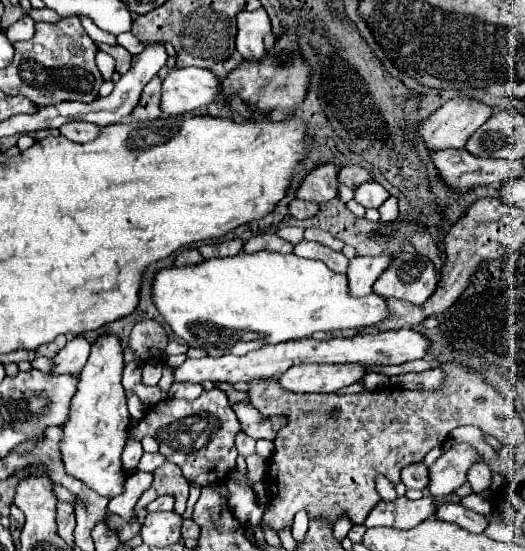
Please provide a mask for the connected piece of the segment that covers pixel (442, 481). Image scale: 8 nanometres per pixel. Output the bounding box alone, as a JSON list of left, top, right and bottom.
[426,443,480,497]

